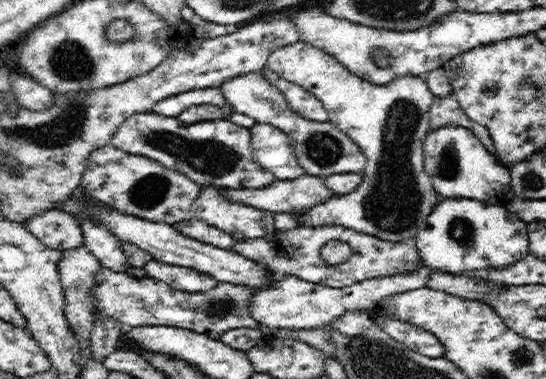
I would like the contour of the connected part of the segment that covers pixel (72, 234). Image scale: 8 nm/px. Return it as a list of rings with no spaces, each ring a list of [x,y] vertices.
[[[70,210],[48,211],[32,219],[27,227],[44,246],[59,251],[70,251],[84,245],[80,218]]]

